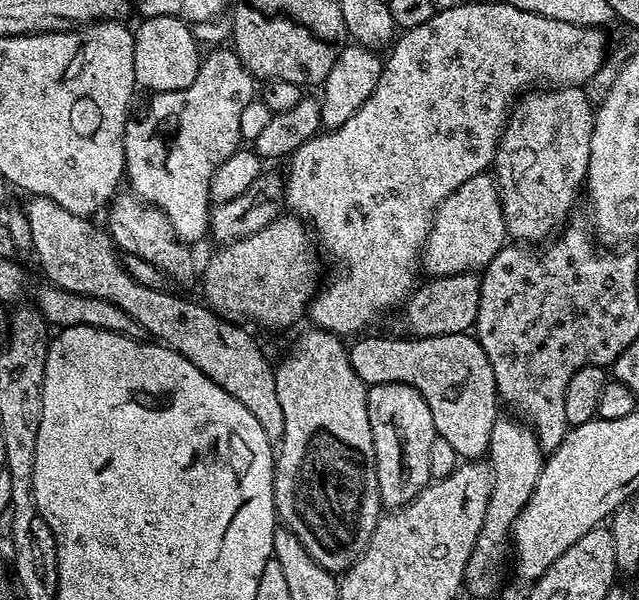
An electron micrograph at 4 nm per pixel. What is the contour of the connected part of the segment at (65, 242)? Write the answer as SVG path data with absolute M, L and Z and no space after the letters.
M32 197L27 200L34 258L44 270L43 278L53 287L86 297L110 301L132 318L141 329L149 331L153 340L174 349L186 357L214 385L226 389L230 397L242 401L262 425L266 437L278 441L284 432L282 405L278 402L278 385L273 364L268 364L264 351L243 331L243 326L221 317L203 302L175 299L171 290L155 291L138 285L134 277L124 272L121 256L103 226L95 227L91 218L75 215L49 199Z

